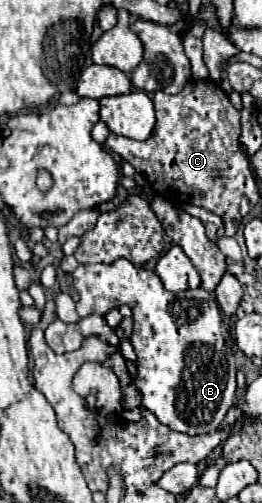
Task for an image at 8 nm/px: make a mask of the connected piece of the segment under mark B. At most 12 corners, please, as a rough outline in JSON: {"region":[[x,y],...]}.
{"region":[[128,259],[80,265],[81,318],[132,307],[142,407],[186,435],[234,405],[216,301]]}

